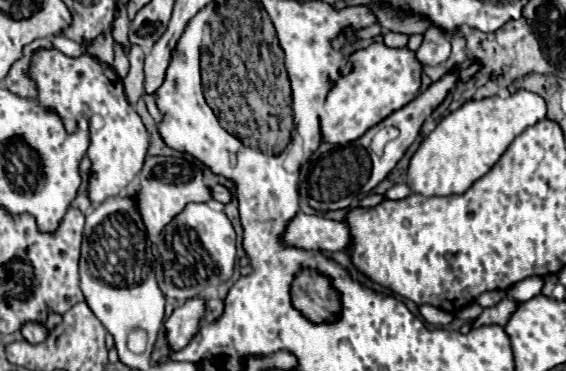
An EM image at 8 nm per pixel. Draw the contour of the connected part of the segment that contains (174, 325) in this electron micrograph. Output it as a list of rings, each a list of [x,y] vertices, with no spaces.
[[[194,297],[194,299],[188,299],[182,307],[176,307],[174,313],[168,317],[164,327],[166,327],[168,343],[174,351],[178,351],[190,343],[190,339],[198,331],[204,311],[206,311],[206,299]]]

